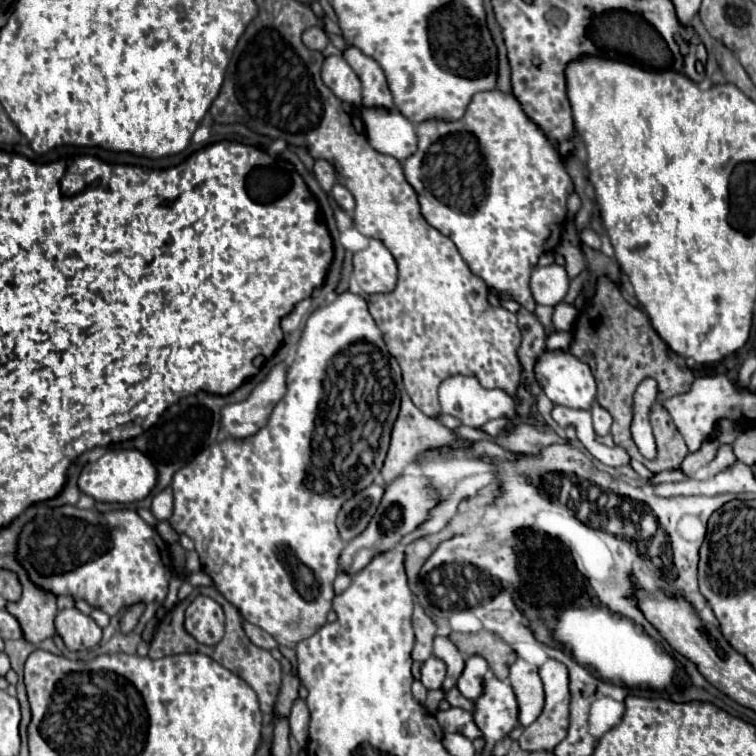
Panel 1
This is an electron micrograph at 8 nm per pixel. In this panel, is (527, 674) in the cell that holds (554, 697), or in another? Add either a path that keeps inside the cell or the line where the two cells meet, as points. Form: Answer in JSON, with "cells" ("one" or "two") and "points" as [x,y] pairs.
{"cells":"two","points":[[525,728],[534,723],[543,712],[545,690],[539,675],[540,668]]}

